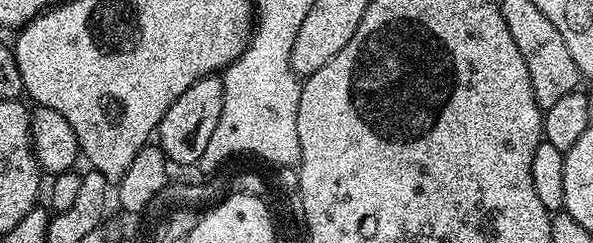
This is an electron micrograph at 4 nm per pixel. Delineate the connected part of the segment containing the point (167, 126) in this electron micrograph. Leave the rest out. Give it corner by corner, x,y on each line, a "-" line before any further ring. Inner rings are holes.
219,76
199,78
197,84
185,88
177,100
165,112
159,121
157,145
163,151
168,163
179,166
194,167
203,158
209,139
217,128
217,120
221,120
221,104
223,103
223,80

